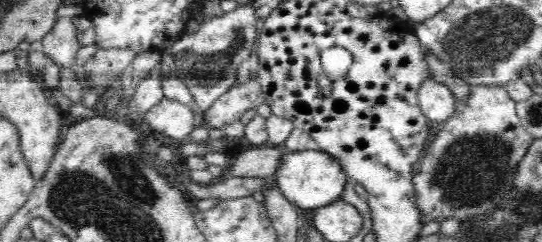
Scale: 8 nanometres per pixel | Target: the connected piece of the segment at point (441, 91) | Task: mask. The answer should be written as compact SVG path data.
M431 78L420 90L420 105L425 116L438 123L448 121L456 113L456 95L446 85Z

